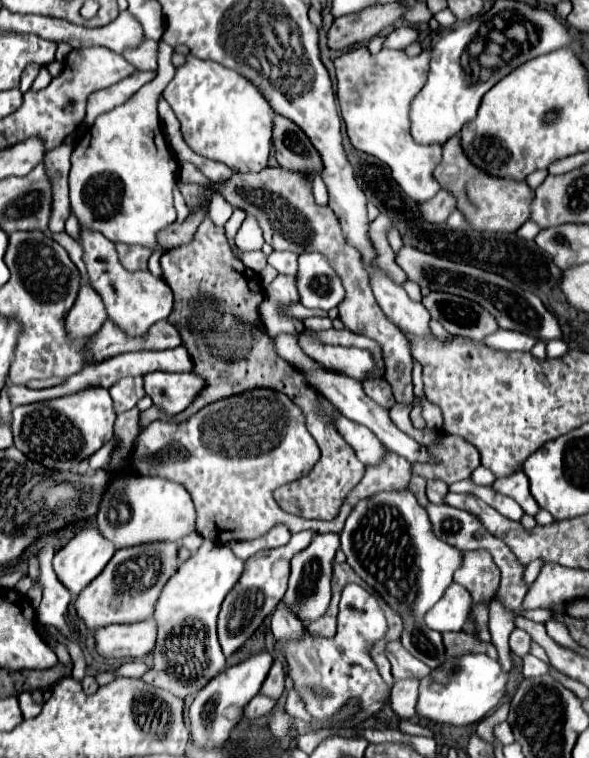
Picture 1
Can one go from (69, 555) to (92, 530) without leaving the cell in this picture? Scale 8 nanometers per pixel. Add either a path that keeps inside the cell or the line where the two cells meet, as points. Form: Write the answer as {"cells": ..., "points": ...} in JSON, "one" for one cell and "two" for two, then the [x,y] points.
{"cells":"one","points":[[83,544]]}

